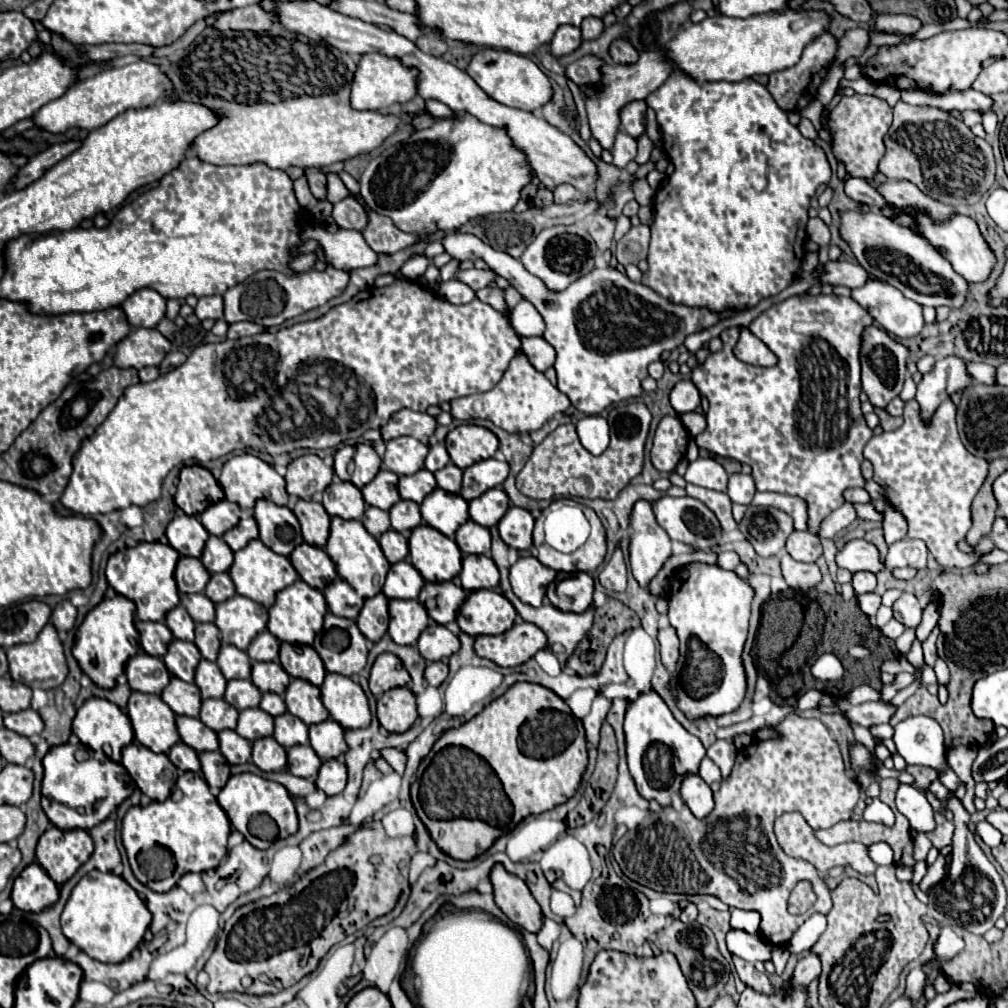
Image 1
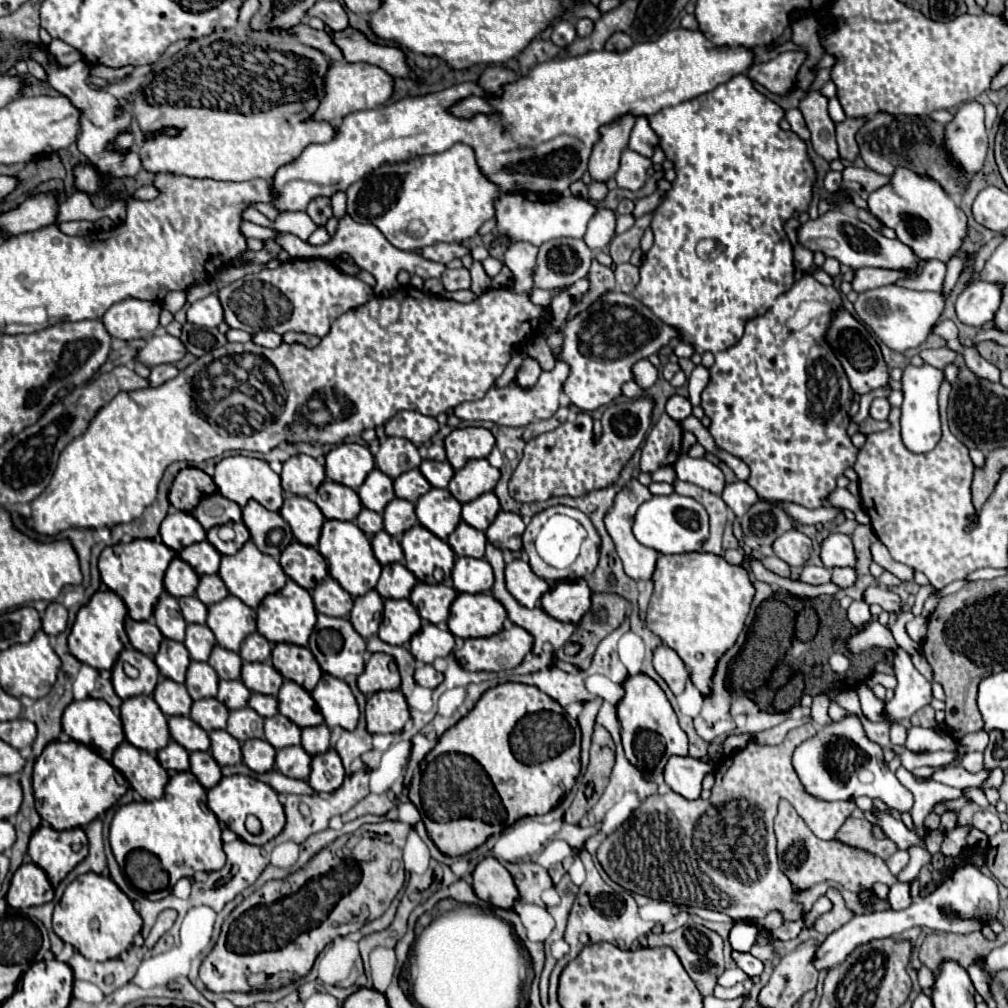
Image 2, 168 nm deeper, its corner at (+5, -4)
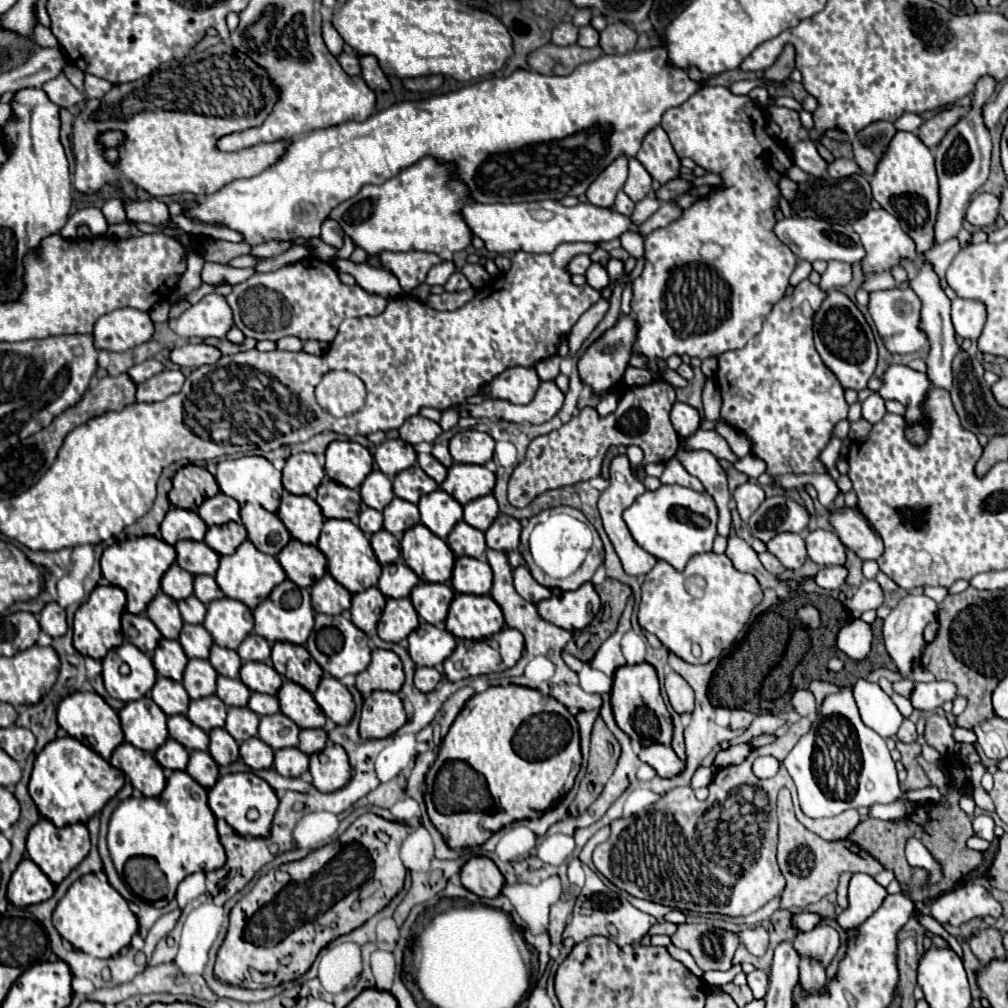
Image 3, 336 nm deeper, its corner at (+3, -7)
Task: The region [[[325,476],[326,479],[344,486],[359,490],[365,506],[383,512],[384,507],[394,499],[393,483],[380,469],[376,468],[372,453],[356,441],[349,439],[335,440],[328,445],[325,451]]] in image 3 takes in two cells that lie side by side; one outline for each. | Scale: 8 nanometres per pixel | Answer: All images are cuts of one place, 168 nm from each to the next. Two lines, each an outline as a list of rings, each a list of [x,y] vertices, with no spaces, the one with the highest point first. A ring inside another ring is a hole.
[[[335,440],[325,451],[326,479],[359,490],[367,475],[375,468],[372,453],[356,441]]]
[[[376,467],[362,482],[359,493],[365,506],[381,512],[394,499],[392,480]]]

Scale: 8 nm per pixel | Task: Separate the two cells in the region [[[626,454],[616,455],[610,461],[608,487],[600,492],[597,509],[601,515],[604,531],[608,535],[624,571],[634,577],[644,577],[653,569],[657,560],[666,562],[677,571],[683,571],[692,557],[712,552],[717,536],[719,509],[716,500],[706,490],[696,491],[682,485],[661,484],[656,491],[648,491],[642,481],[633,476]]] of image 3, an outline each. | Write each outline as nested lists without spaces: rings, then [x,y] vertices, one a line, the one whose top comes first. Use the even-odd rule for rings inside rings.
[[[626,454],[616,455],[610,461],[609,479],[607,479],[608,487],[600,492],[597,509],[601,515],[604,531],[606,531],[608,539],[610,539],[614,546],[615,553],[620,559],[624,571],[628,575],[642,578],[653,569],[654,565],[656,565],[657,559],[653,558],[652,555],[649,555],[648,552],[641,550],[640,546],[637,546],[636,541],[632,538],[630,530],[628,530],[622,517],[622,513],[627,507],[630,507],[630,505],[634,503],[636,496],[642,495],[644,491],[647,491],[643,482],[633,476],[633,471],[630,466],[630,461]]]
[[[661,484],[656,491],[644,491],[622,513],[637,546],[653,558],[683,571],[692,557],[712,552],[717,536],[719,509],[706,490],[696,491],[682,485]]]

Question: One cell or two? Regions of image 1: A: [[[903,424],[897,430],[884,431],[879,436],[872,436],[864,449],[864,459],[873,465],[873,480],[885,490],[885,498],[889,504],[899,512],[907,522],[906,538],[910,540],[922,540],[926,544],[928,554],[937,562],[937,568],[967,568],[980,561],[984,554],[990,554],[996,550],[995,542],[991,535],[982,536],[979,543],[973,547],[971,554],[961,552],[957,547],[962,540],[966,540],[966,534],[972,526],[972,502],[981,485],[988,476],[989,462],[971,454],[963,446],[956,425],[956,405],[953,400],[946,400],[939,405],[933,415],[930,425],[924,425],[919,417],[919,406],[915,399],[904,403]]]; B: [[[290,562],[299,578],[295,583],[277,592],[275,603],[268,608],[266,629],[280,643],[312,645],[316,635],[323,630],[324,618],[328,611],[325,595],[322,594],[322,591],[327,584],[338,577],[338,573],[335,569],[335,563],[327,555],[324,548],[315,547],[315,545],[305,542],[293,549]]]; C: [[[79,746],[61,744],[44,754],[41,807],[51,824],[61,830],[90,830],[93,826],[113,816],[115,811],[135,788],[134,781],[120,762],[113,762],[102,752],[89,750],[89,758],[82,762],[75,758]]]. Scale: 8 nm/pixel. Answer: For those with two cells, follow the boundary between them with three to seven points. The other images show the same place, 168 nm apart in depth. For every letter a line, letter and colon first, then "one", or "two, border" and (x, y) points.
A: one
B: two, border (299, 579), (310, 585), (321, 591)
C: one

